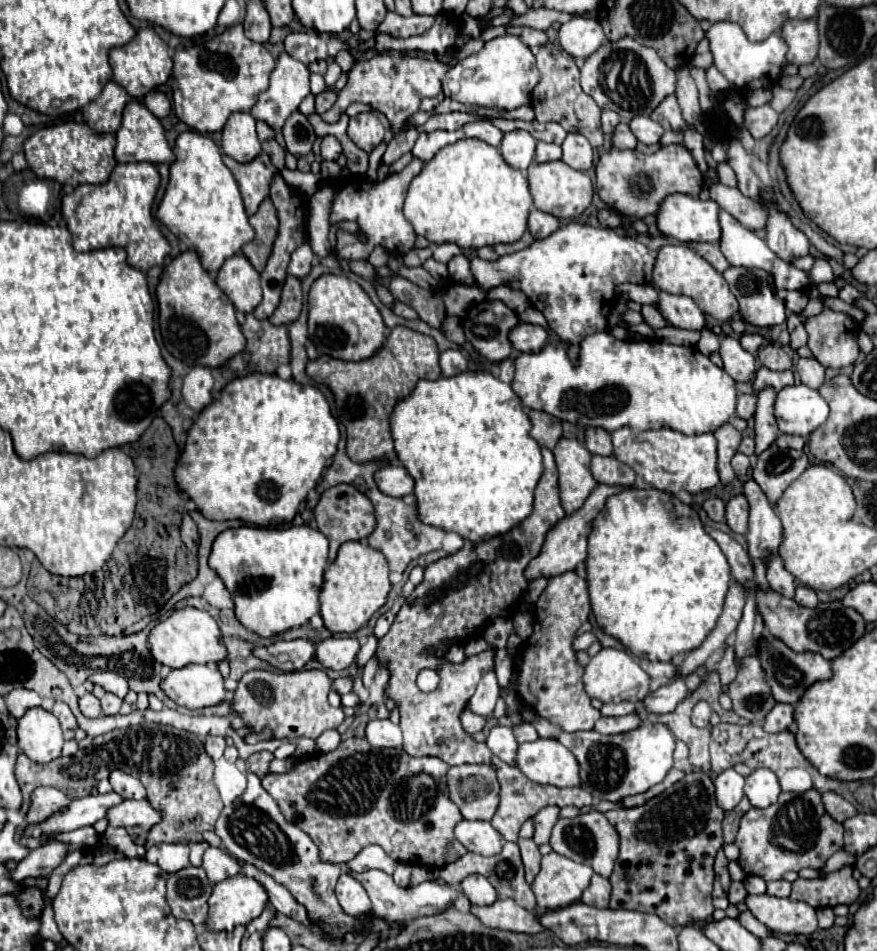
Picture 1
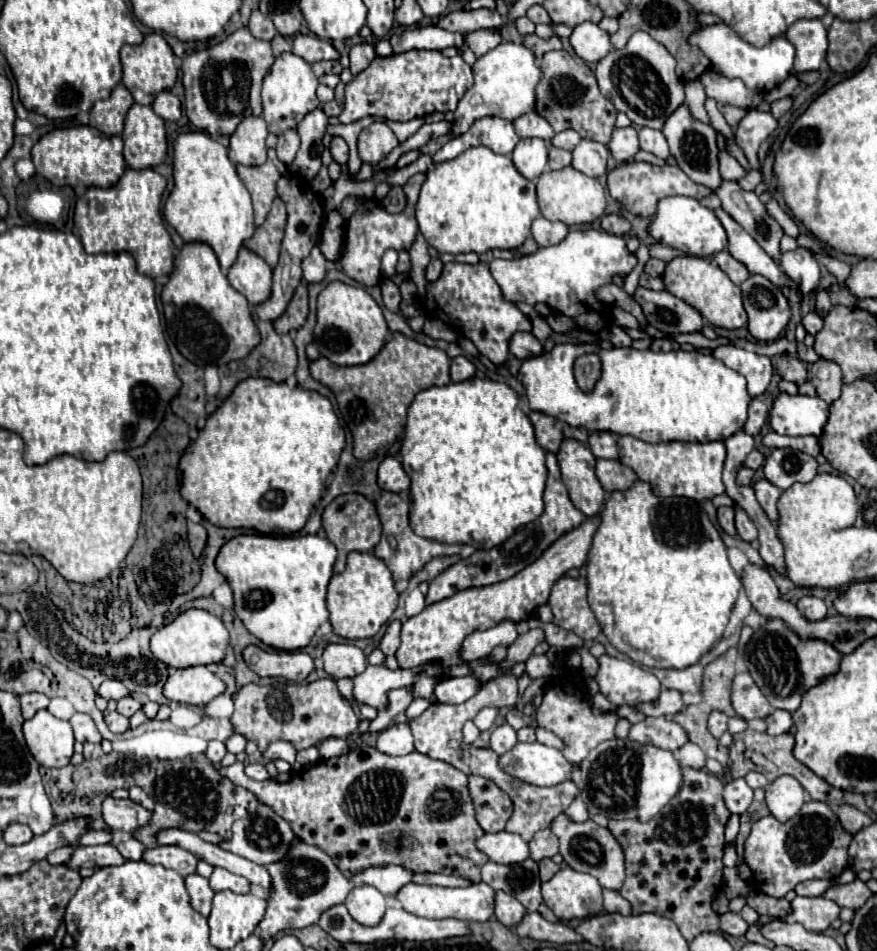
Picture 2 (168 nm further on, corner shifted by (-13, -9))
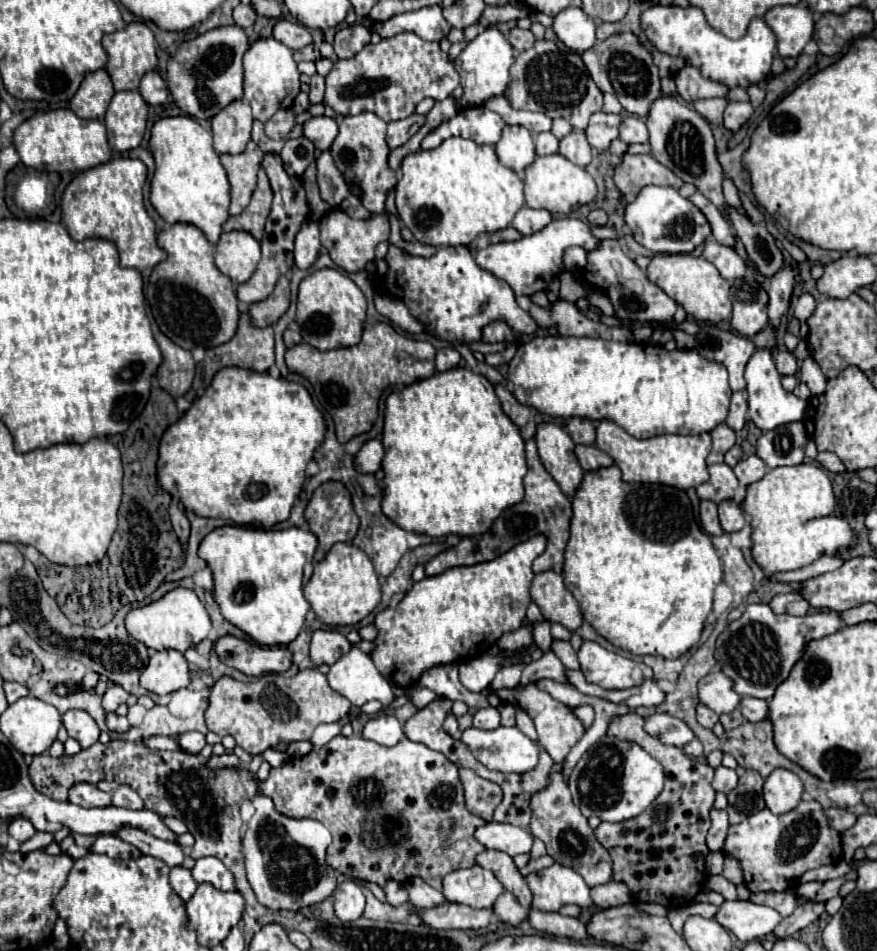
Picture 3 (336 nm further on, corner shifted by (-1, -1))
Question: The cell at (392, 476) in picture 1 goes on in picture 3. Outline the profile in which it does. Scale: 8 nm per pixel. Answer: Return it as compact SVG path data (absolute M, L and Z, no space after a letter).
M372 438L372 440L364 442L364 446L358 450L358 454L354 454L354 464L358 464L358 472L374 474L380 470L382 458L384 458L382 442Z

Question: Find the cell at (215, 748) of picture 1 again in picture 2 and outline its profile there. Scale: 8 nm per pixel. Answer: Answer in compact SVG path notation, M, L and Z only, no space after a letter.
M210 740L208 742L208 750L206 750L206 756L208 756L208 760L212 762L212 764L220 764L222 762L222 758L226 756L226 744L224 742L220 742L220 740Z

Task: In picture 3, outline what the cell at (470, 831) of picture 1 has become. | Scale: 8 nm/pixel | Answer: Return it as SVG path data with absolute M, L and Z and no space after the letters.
M488 822L482 828L478 828L476 840L486 848L500 850L510 856L526 854L534 844L534 836L530 834L528 828L520 828L512 824L496 824L496 822Z

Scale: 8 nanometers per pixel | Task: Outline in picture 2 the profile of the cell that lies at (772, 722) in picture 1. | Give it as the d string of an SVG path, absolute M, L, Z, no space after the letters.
M774 710L766 718L766 724L768 724L768 730L766 732L770 736L778 736L778 734L784 734L784 732L792 732L792 728L794 728L792 714L790 712L784 712L784 710Z

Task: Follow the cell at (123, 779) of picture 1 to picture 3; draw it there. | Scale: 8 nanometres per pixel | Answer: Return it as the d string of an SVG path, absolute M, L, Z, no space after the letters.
M122 784L114 796L112 796L112 806L120 806L120 808L130 808L130 810L144 810L144 802L138 796L136 790L132 790L130 786Z

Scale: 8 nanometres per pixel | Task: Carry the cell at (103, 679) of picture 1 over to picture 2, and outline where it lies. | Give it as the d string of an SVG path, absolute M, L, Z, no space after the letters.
M104 680L98 688L98 694L106 700L120 700L130 696L130 690L124 688L124 684L120 684L120 680Z

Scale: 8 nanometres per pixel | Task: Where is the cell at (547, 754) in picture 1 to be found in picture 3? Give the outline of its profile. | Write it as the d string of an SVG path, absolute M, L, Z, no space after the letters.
M466 728L460 738L476 756L480 764L484 764L488 770L498 770L498 772L528 772L538 764L538 754L540 746L532 742L528 736L524 736L518 728L496 728L496 730L480 730L480 728Z

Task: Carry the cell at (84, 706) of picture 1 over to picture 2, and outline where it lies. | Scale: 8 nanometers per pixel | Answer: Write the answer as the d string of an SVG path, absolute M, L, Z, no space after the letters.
M104 712L104 722L106 722L108 728L110 728L112 732L116 732L116 734L126 732L126 730L130 728L128 718L124 718L124 716L118 714L118 712Z

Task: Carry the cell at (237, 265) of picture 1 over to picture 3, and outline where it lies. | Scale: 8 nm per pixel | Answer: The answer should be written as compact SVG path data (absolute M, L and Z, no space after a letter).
M224 232L216 244L214 258L220 272L234 284L242 284L254 274L260 262L260 244L250 232Z

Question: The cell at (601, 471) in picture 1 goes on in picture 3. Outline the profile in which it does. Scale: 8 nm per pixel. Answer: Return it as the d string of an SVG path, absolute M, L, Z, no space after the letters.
M576 446L574 454L576 454L582 470L596 470L596 468L612 464L612 458L606 452L598 450L596 446Z

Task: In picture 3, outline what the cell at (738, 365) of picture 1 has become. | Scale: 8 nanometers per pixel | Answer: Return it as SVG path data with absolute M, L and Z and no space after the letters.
M698 332L694 350L700 352L700 356L704 356L706 360L726 366L732 390L746 388L744 368L756 350L752 340L734 332Z

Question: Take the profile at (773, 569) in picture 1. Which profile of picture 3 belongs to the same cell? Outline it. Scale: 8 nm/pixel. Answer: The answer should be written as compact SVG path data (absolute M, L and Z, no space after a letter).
M718 424L712 432L712 450L708 454L706 460L724 460L724 454L734 446L736 442L736 434L734 430L730 430L726 424Z

